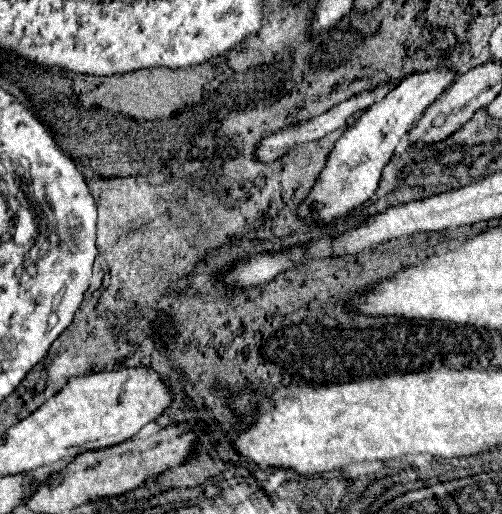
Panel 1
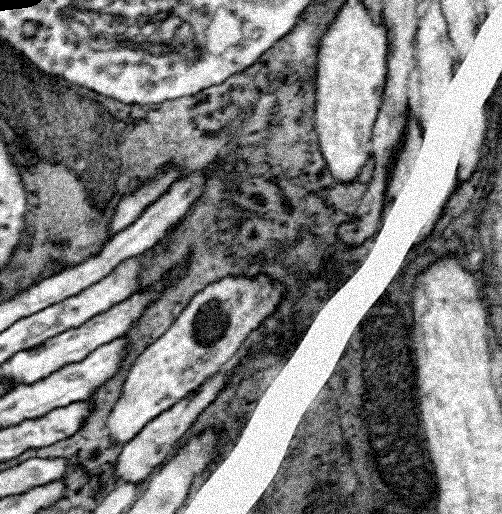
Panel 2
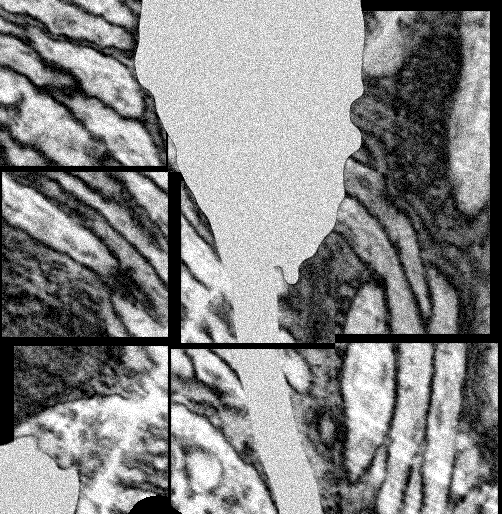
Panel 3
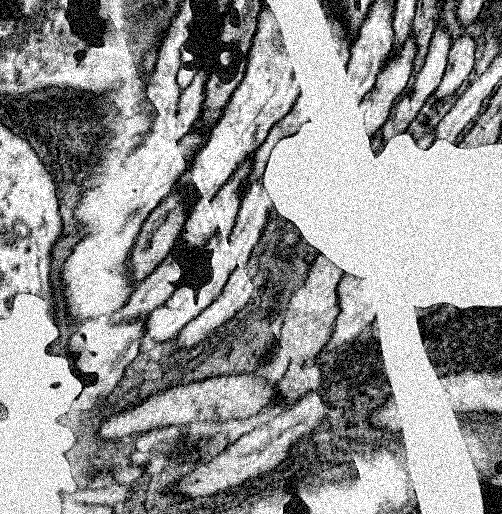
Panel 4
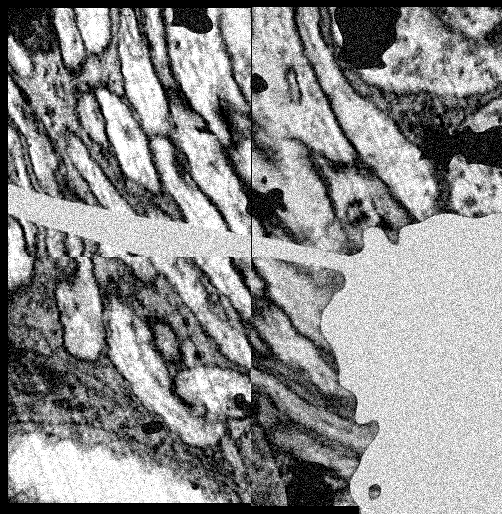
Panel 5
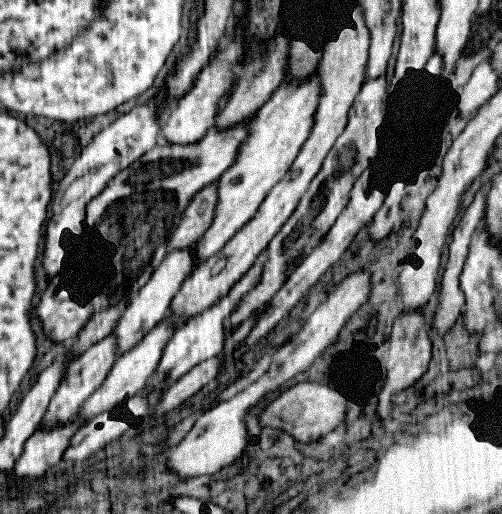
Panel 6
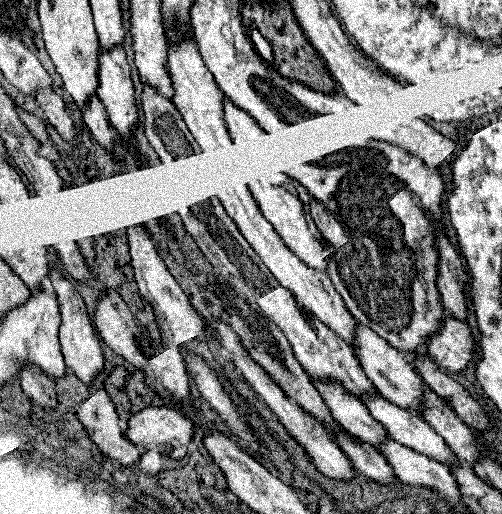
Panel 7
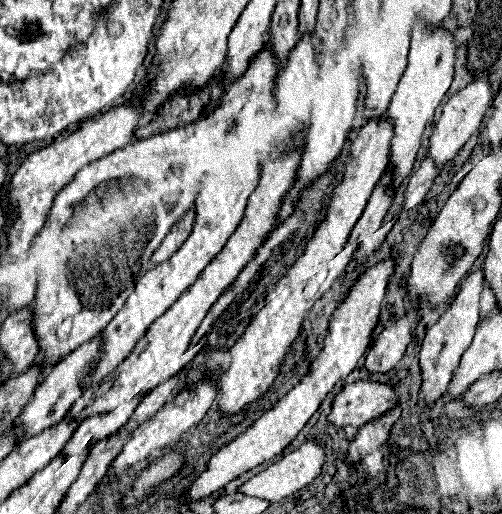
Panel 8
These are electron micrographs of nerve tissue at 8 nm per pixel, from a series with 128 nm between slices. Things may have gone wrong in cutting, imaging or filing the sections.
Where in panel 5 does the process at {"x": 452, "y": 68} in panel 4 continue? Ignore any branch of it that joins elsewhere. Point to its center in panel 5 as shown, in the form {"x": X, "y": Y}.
{"x": 90, "y": 116}

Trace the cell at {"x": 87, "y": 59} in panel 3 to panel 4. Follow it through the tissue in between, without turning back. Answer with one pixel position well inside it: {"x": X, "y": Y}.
{"x": 372, "y": 113}

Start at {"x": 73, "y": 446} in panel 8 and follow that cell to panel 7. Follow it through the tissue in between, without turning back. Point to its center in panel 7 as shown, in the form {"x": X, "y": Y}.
{"x": 355, "y": 421}

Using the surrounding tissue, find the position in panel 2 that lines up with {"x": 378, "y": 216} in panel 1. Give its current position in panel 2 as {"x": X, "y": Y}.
{"x": 223, "y": 380}

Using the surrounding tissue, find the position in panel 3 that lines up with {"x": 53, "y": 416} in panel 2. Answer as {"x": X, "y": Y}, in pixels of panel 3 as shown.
{"x": 69, "y": 69}

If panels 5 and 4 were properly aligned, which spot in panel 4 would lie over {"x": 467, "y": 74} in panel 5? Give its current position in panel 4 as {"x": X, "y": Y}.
{"x": 19, "y": 99}

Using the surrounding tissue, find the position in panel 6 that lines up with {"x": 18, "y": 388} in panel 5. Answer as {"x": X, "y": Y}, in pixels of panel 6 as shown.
{"x": 484, "y": 378}

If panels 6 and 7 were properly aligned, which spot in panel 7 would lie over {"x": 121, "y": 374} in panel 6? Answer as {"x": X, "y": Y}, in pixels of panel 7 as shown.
{"x": 373, "y": 391}

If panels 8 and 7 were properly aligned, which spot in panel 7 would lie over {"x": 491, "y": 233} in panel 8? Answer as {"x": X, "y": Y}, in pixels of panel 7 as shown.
{"x": 47, "y": 257}

